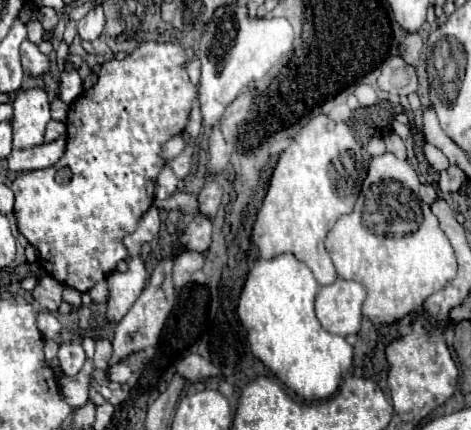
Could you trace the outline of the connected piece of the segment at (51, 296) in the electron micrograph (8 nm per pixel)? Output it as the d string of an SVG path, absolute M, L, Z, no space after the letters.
M44 275L38 279L38 285L32 291L34 301L40 303L40 307L48 309L48 311L56 311L58 305L62 303L62 285L58 281L54 281L54 277Z

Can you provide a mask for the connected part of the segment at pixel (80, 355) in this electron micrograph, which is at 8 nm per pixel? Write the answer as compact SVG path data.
M60 343L60 347L58 347L58 361L60 361L60 367L62 367L64 375L76 375L80 371L84 359L86 359L86 353L84 353L82 345Z

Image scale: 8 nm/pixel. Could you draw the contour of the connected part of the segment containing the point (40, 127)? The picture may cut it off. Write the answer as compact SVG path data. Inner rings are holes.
M44 89L20 91L14 101L14 149L28 149L44 143L46 123L50 121L50 99Z

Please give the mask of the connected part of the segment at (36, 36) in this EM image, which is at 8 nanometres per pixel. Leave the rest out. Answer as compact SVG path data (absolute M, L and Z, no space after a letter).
M30 19L28 23L26 23L26 29L28 29L28 41L32 41L32 43L36 43L36 45L40 45L40 41L42 41L42 33L44 33L44 29L42 29L42 25L36 21L36 19Z

